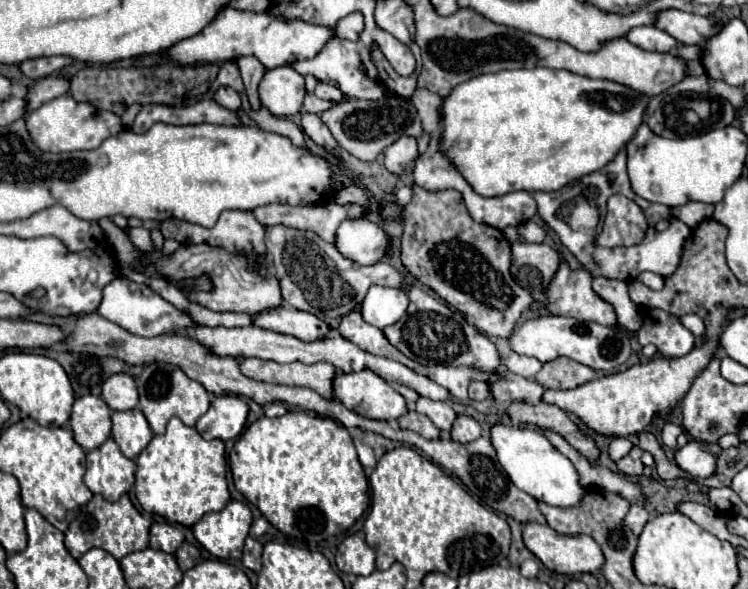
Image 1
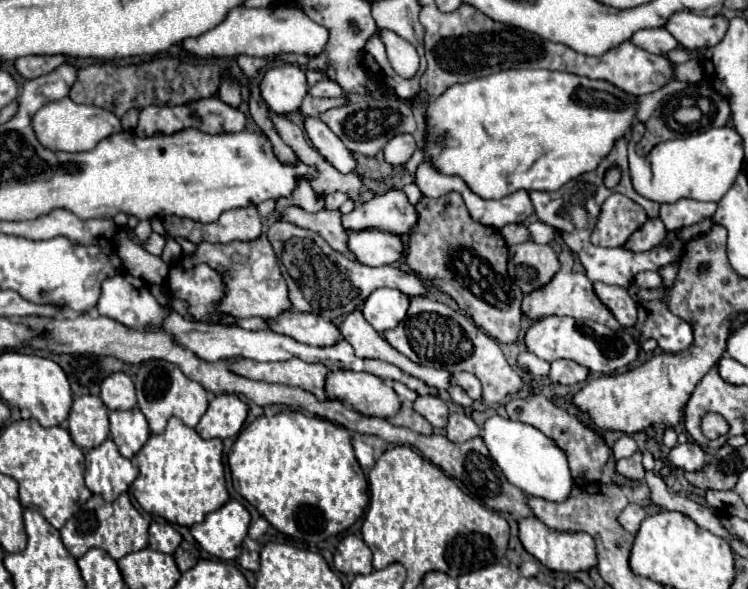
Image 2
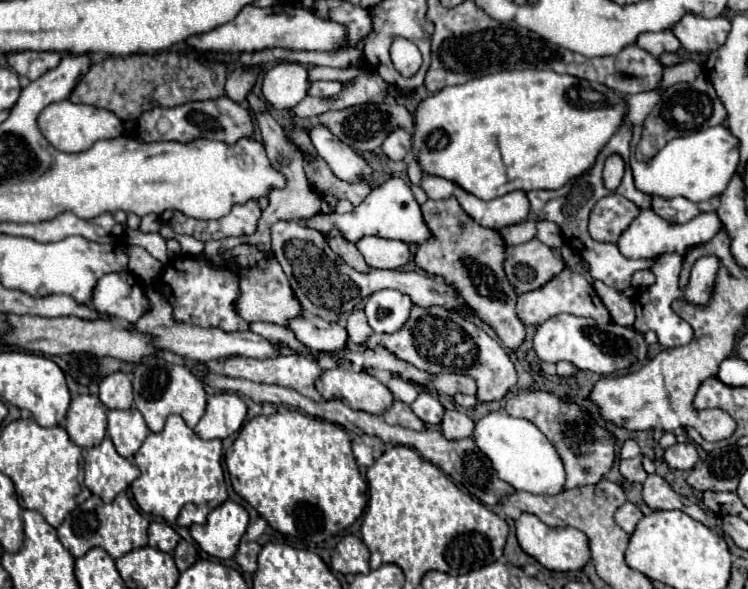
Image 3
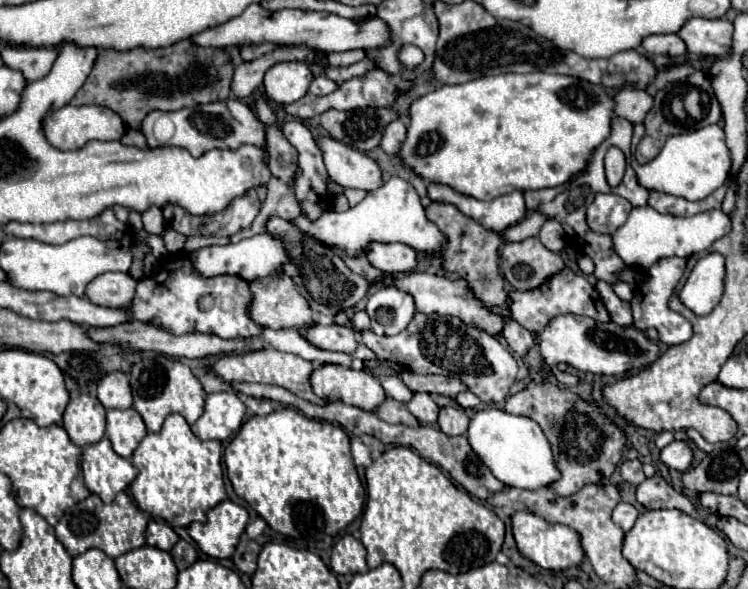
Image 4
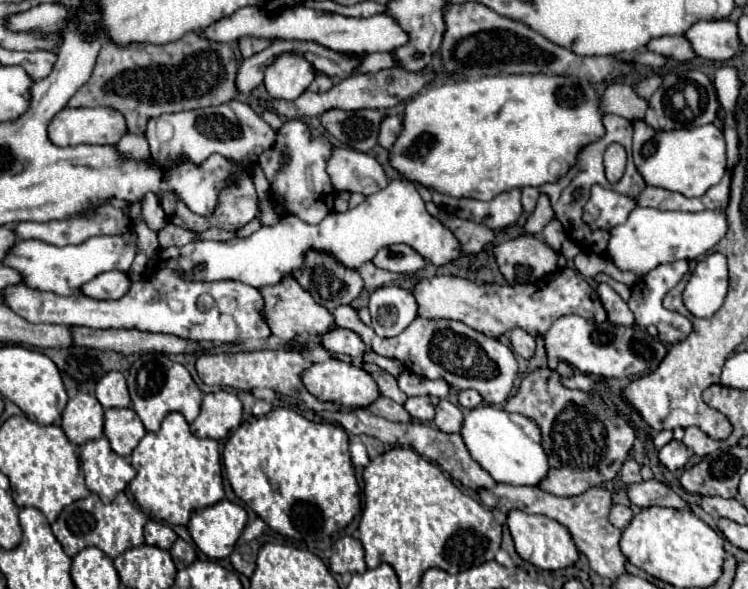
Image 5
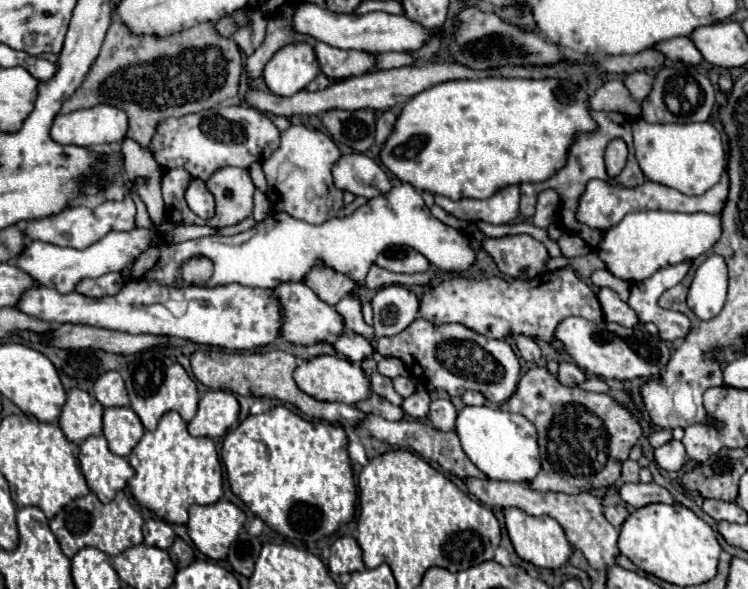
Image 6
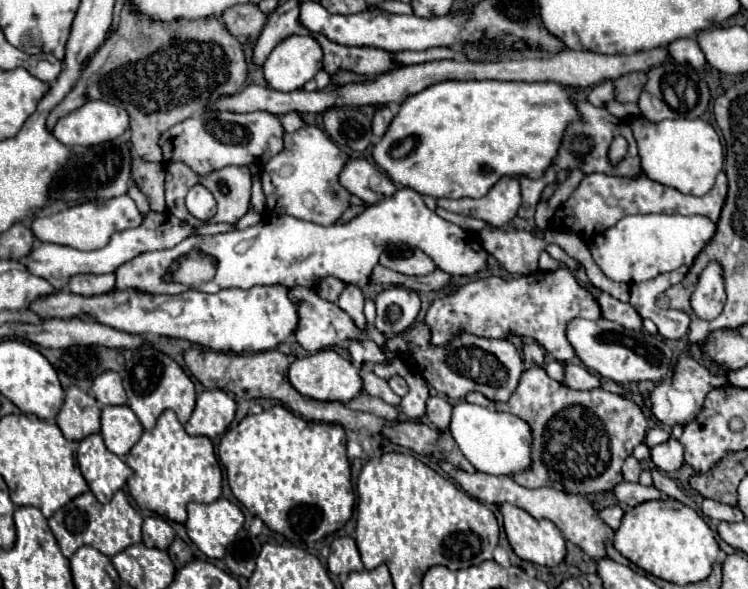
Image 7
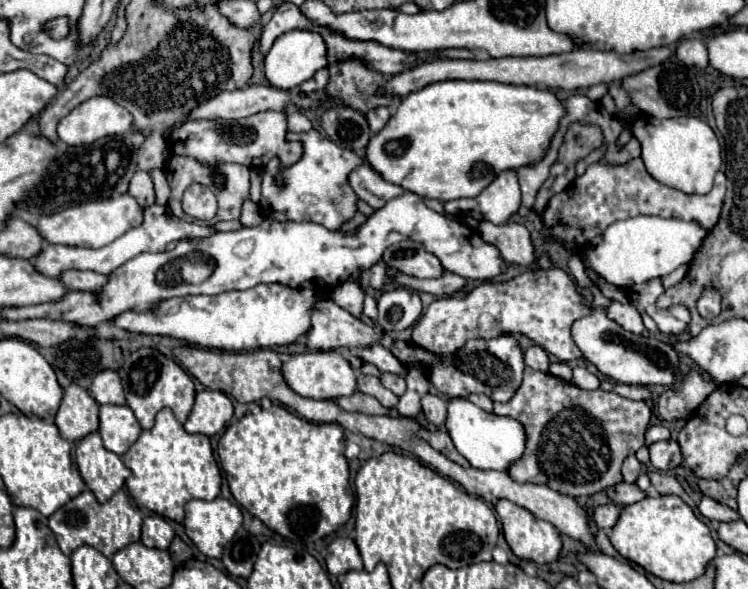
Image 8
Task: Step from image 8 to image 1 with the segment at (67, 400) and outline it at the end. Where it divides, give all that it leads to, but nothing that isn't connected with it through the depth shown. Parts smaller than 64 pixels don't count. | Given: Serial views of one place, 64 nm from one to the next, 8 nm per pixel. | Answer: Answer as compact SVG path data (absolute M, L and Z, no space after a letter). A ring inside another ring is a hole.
M80 396L74 402L70 426L74 440L84 450L94 450L110 438L110 408L100 396Z

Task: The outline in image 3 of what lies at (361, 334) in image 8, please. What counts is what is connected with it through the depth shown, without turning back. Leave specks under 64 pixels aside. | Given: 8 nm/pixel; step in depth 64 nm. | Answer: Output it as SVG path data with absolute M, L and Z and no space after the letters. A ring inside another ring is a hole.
M274 258L270 262L260 264L260 268L256 270L238 272L238 276L240 276L240 298L236 300L236 310L244 320L286 326L292 318L302 316L302 306L296 294L292 294L292 286Z

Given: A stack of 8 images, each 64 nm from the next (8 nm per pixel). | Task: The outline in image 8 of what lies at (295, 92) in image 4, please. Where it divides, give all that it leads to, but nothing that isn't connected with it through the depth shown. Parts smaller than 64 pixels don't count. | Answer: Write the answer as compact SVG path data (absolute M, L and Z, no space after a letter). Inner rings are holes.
M290 30L288 34L276 38L270 52L266 54L264 66L266 66L266 78L274 88L292 90L302 82L310 80L316 74L316 70L328 66L324 38L318 32L310 32L310 30Z

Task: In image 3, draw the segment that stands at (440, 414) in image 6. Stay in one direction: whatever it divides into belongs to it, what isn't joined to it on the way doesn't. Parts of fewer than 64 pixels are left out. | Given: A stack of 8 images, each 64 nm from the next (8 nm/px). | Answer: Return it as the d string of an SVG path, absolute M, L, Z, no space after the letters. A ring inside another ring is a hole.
M446 410L440 428L448 440L458 440L458 438L472 436L474 422L460 410Z

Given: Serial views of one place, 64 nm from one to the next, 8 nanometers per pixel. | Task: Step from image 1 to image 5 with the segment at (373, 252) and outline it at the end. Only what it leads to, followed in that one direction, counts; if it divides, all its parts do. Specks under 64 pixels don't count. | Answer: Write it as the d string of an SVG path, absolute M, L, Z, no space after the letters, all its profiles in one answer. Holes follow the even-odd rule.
M394 244L382 248L372 262L378 268L384 268L388 272L398 272L398 274L416 274L426 264L424 258L406 244Z

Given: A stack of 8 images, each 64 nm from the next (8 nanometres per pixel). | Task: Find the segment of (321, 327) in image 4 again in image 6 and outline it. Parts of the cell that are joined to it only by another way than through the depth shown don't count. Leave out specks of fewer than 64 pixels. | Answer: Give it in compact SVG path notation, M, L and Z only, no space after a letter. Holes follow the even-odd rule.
M344 332L336 340L334 348L336 348L336 352L344 354L350 362L362 362L364 358L372 358L376 354L376 350L370 344L370 340L366 340L360 334L354 334L354 332Z

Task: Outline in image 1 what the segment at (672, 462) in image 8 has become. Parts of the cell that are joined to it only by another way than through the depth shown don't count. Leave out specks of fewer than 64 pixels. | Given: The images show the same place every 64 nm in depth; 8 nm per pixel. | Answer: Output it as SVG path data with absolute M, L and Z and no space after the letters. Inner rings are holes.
M690 440L684 448L674 452L674 462L688 474L698 478L708 478L714 474L714 454L706 444Z

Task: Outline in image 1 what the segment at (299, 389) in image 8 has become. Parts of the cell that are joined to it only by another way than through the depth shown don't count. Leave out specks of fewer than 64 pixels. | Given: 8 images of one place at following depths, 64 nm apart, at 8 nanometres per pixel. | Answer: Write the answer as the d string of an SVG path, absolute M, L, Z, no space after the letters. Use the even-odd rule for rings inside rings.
M370 370L352 374L338 372L332 382L332 390L336 400L364 418L396 420L408 410L404 398Z

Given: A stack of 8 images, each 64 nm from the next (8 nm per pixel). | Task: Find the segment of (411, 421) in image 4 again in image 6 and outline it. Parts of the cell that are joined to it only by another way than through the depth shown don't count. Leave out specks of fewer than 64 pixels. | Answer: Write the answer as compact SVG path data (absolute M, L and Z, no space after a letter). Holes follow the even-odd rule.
M376 394L368 396L366 400L356 402L354 406L356 406L358 410L366 412L366 414L376 414L376 416L382 416L382 418L386 418L386 420L402 420L402 418L404 418L404 412L402 412L400 406L394 406L394 404L390 404L388 400L376 396Z

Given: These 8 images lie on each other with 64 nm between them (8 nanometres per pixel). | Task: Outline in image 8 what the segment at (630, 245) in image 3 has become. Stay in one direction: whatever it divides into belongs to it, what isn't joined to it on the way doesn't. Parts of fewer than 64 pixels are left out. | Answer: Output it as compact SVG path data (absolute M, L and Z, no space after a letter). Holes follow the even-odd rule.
M636 216L610 224L604 234L596 236L596 246L586 246L582 250L582 262L586 270L594 270L606 282L630 290L634 284L644 284L652 278L662 278L678 266L688 264L706 234L708 232L696 222Z

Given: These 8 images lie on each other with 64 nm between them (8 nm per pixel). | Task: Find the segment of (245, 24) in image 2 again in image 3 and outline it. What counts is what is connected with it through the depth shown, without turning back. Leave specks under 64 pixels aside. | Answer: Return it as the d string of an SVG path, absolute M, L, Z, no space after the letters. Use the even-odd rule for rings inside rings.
M254 4L244 6L244 10L232 20L208 34L198 34L196 38L188 38L188 46L202 52L256 52L264 48L288 48L288 50L338 50L344 46L348 38L348 28L340 22L328 18L316 18L312 10L294 8L294 6L274 6L274 8L258 8Z

